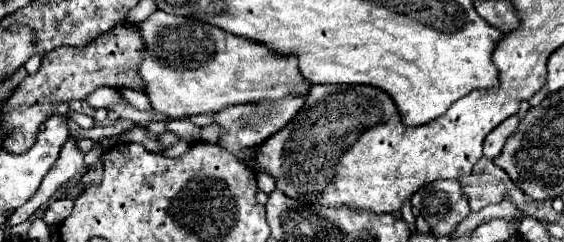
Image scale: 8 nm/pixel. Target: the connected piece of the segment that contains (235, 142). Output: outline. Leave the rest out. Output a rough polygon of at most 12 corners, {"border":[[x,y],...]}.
{"border":[[305,94],[213,114],[219,144],[251,170],[257,148],[303,108]]}

